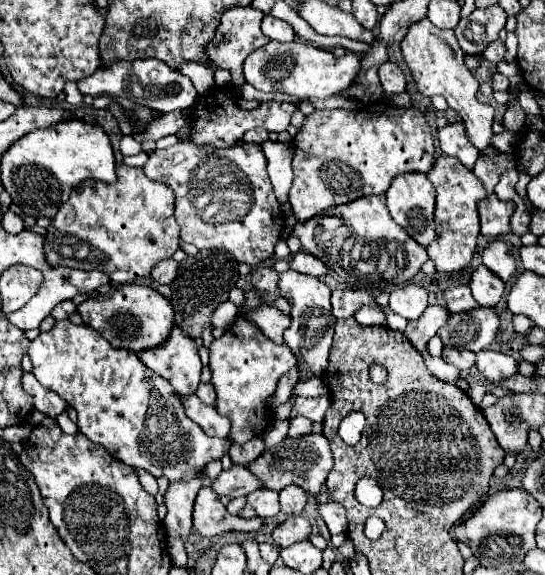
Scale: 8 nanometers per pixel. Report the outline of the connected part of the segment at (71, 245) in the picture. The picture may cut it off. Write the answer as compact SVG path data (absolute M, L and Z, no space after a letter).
M118 163L118 165L116 165L116 175L118 175L116 183L98 183L98 181L94 181L94 179L90 179L88 183L80 183L80 185L72 191L70 199L68 199L66 203L62 203L62 207L58 209L58 213L52 217L52 223L46 227L46 235L44 235L44 255L46 255L46 261L48 261L52 267L64 267L64 265L66 265L66 267L84 269L84 271L98 269L98 271L108 273L110 279L112 279L112 283L124 285L124 283L134 283L134 281L138 281L138 279L150 277L150 271L152 271L152 267L154 267L156 263L160 263L162 259L170 259L170 257L176 253L176 249L178 249L178 245L180 245L180 227L178 227L176 219L174 219L174 193L170 191L170 187L166 187L164 183L158 183L158 181L148 179L142 169L132 169L132 167L124 165L124 163Z

